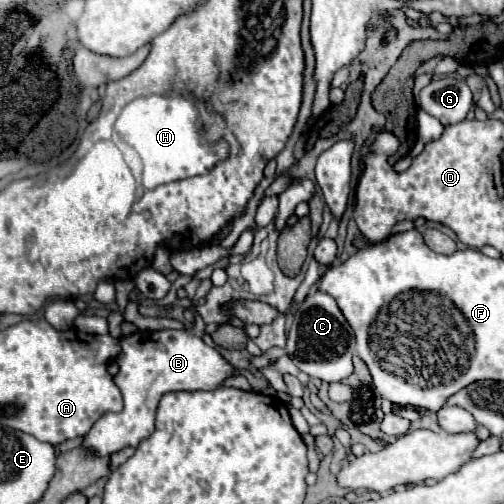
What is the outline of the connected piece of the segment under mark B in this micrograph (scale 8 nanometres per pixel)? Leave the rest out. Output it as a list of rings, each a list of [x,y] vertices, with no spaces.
[[[196,307],[193,313],[196,320],[191,329],[153,331],[153,333],[137,331],[121,339],[121,355],[117,357],[119,373],[115,375],[113,381],[121,389],[123,411],[105,413],[85,435],[81,443],[85,445],[85,449],[93,449],[93,453],[109,457],[125,447],[137,447],[155,429],[155,409],[163,393],[215,389],[223,383],[225,377],[237,373],[237,369],[233,369],[213,347],[203,343],[205,323]]]

